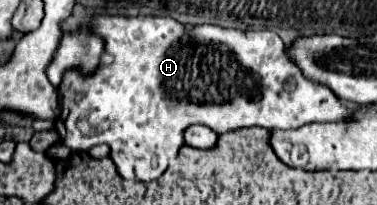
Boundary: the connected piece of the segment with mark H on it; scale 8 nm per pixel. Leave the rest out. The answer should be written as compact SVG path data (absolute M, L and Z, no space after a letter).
M96 17L94 33L104 37L106 55L112 57L112 63L102 63L90 77L84 77L80 71L68 71L64 75L58 87L62 113L54 127L60 133L60 141L72 151L86 151L92 145L106 143L110 147L110 159L124 179L158 179L184 145L184 131L194 123L206 125L222 135L242 127L298 129L308 123L350 121L356 113L332 89L302 75L274 31L236 31L216 25L186 29L170 17Z

